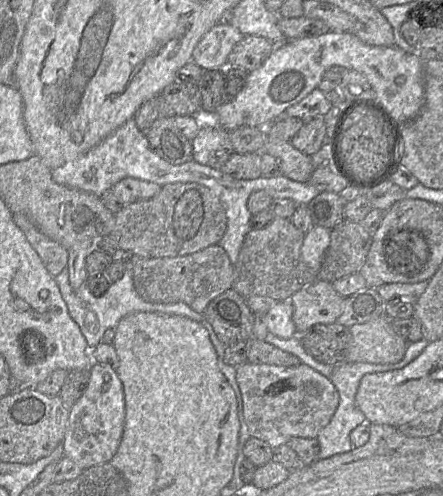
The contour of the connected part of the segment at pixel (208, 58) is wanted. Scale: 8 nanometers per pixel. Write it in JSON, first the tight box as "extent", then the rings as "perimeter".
{"extent":[192,21,244,69],"perimeter":[[[227,21],[214,25],[199,40],[192,52],[192,61],[203,69],[225,69],[234,45],[244,37]]]}

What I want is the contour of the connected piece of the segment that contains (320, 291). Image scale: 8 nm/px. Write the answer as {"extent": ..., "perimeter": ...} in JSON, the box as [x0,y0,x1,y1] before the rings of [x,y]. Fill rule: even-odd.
{"extent":[290,279,345,334],"perimeter":[[[316,279],[295,292],[290,302],[296,334],[302,334],[315,324],[337,322],[345,306],[345,298],[333,288],[332,283]]]}

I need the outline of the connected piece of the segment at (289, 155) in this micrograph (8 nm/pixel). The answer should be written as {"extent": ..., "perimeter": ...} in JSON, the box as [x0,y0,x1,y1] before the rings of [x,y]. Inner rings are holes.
{"extent":[264,139,312,182],"perimeter":[[[266,139],[264,152],[281,163],[282,175],[298,182],[308,182],[312,173],[311,156],[296,149],[290,141],[269,142]]]}

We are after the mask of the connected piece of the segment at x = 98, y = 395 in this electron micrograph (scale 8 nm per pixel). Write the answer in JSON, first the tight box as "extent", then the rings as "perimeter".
{"extent":[63,363,125,470],"perimeter":[[[94,363],[90,370],[86,391],[70,409],[63,439],[64,456],[83,470],[111,461],[120,445],[125,424],[123,385],[116,371],[97,363]]]}

